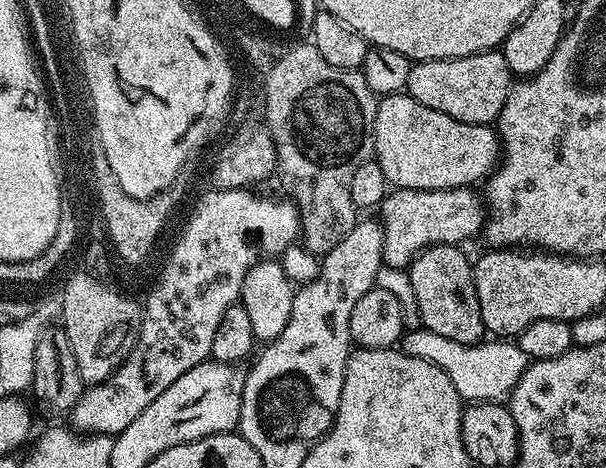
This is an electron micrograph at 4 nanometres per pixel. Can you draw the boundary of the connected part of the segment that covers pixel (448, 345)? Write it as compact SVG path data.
M425 328L406 330L400 339L400 349L408 356L435 362L446 373L448 380L452 380L456 392L467 403L502 402L509 399L528 365L528 355L518 347L517 341L483 340L465 346Z

